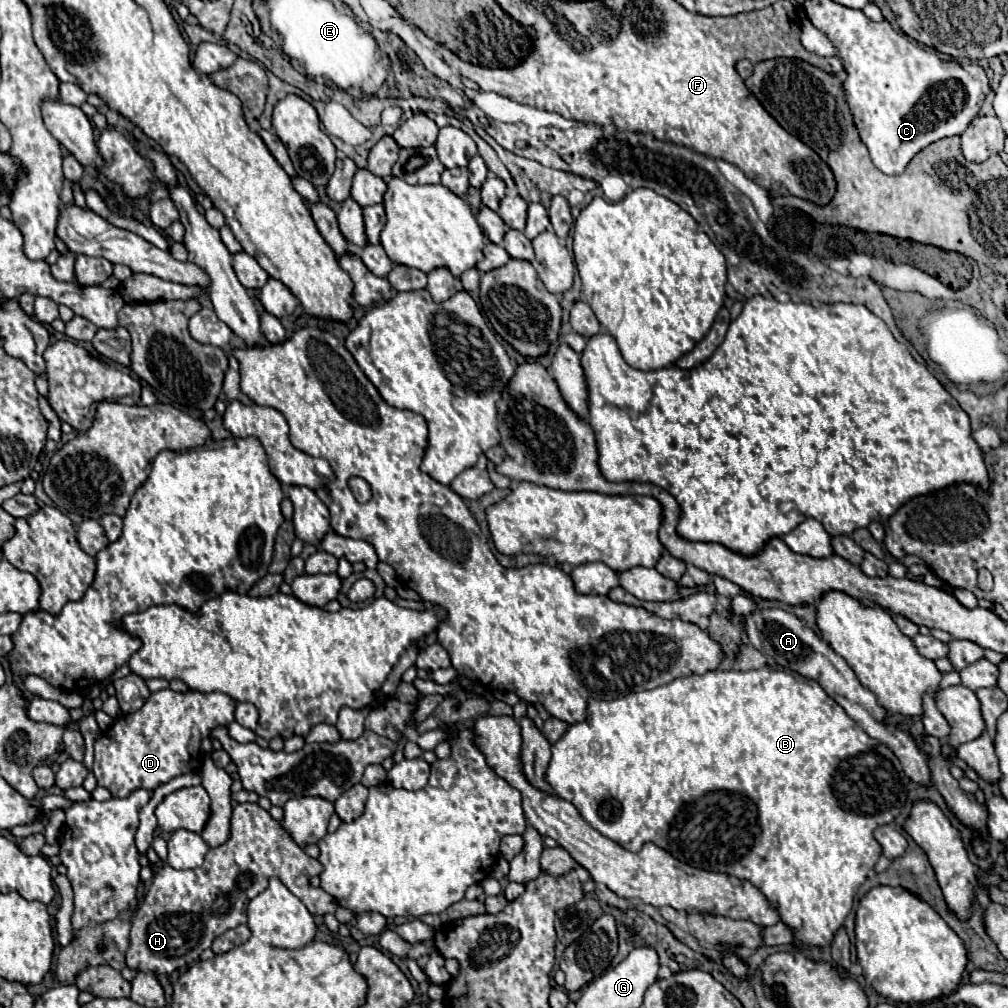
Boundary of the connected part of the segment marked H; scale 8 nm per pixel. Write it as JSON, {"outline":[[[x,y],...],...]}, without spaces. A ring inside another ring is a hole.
{"outline":[[[240,803],[232,813],[230,839],[210,849],[202,867],[176,871],[164,863],[164,867],[154,873],[144,903],[132,919],[126,965],[136,971],[166,975],[194,965],[216,937],[248,921],[244,915],[246,903],[266,889],[270,877],[278,877],[310,913],[334,913],[338,907],[336,899],[324,893],[324,889],[310,885],[310,879],[320,875],[322,869],[320,861],[308,857],[268,811],[258,803]]]}

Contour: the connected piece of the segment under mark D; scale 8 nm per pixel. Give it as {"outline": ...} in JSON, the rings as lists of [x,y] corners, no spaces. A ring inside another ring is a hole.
{"outline":[[[156,691],[134,715],[124,715],[94,741],[94,775],[112,797],[128,797],[134,789],[156,789],[178,775],[200,769],[200,743],[216,725],[234,721],[236,701],[226,693]]]}

